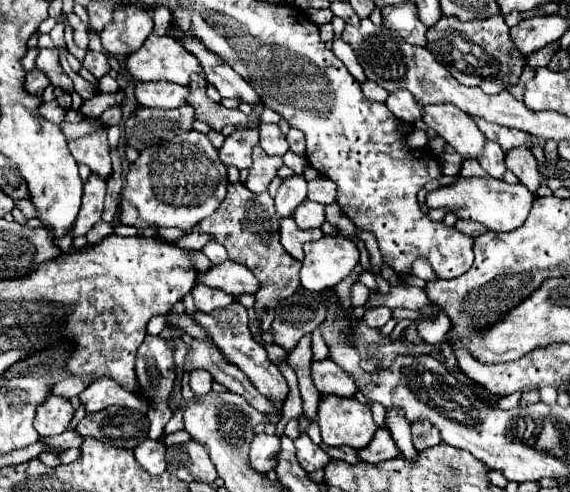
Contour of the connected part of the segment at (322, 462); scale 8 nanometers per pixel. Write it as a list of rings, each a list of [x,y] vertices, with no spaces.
[[[300,435],[294,441],[294,445],[296,445],[298,463],[306,473],[314,473],[316,469],[324,469],[330,463],[330,455],[326,451],[322,451],[318,445],[314,445],[308,435]]]

